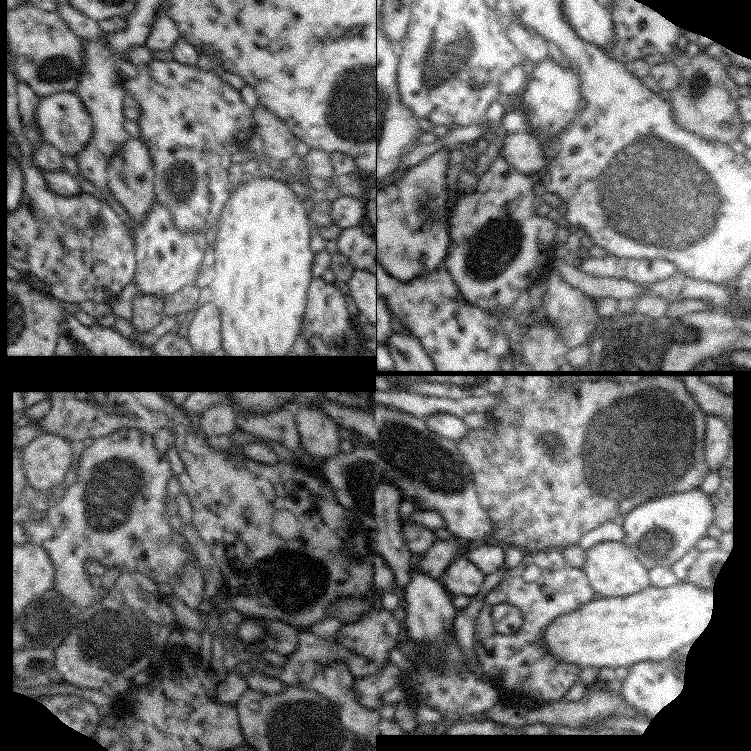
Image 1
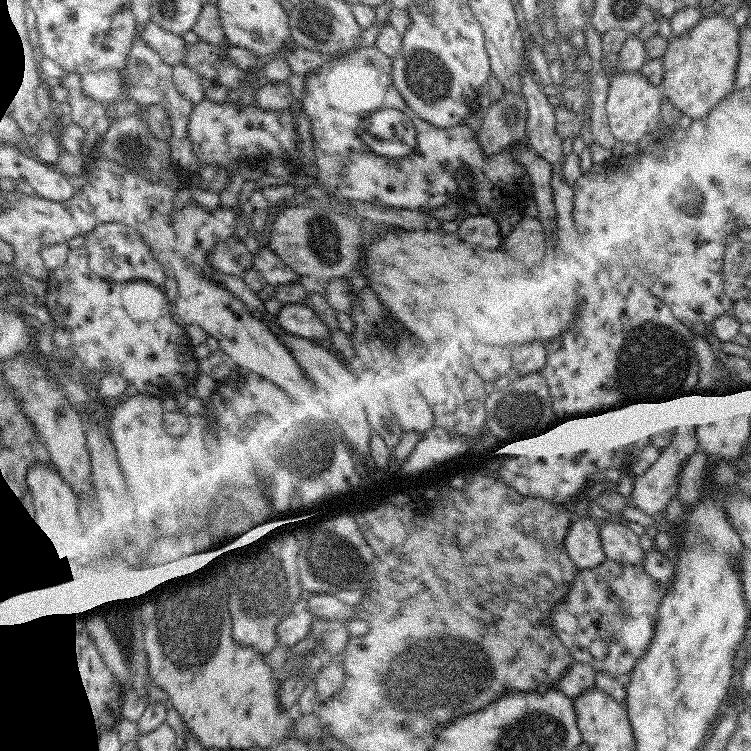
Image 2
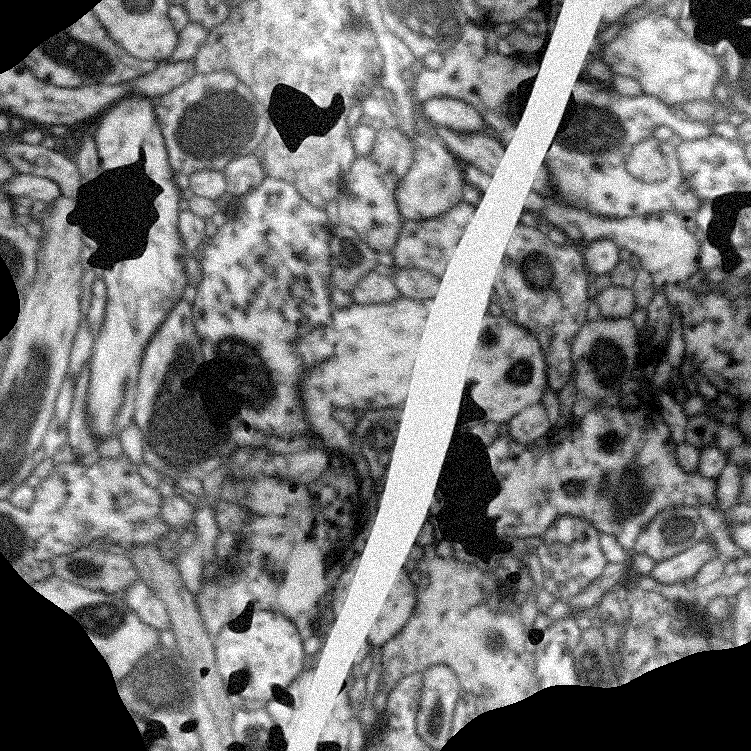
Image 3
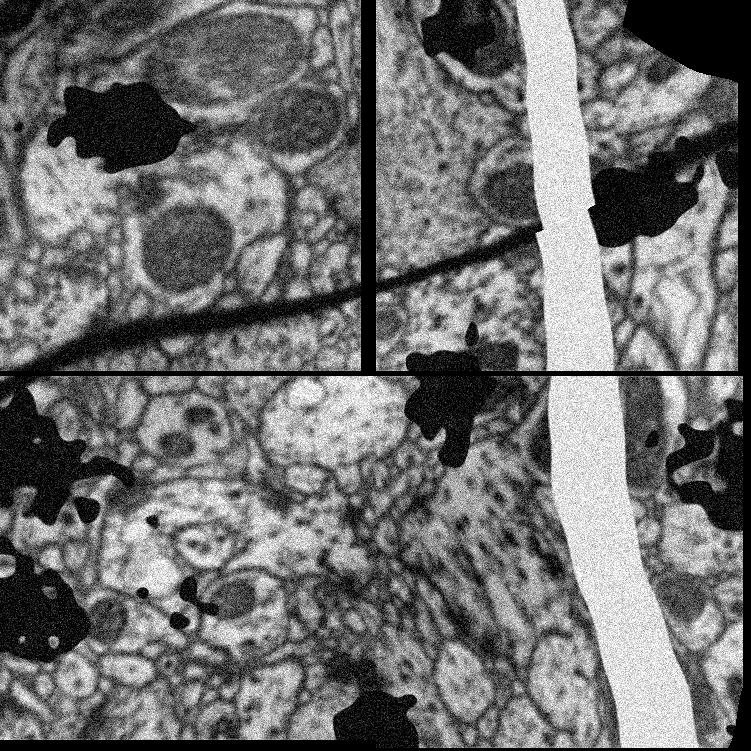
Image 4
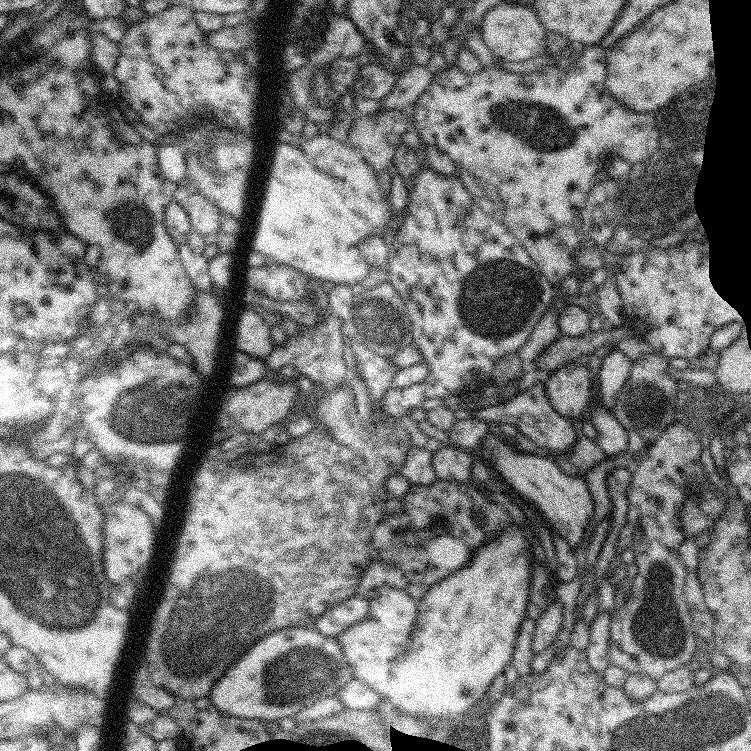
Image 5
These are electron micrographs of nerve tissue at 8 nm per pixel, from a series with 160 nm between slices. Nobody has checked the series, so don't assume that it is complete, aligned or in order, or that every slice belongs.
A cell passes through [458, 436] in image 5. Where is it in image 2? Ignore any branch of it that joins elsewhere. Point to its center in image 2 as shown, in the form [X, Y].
[653, 490]

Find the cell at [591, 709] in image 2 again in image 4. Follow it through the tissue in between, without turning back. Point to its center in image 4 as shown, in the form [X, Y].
[673, 79]

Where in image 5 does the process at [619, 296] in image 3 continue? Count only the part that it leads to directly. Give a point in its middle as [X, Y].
[203, 217]

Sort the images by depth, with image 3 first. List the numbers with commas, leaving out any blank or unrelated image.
3, 4, 2, 5, 1

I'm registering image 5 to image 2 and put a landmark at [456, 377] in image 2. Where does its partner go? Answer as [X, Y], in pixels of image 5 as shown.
[315, 318]

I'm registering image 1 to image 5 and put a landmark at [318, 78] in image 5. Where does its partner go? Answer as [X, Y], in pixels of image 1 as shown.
[150, 310]

